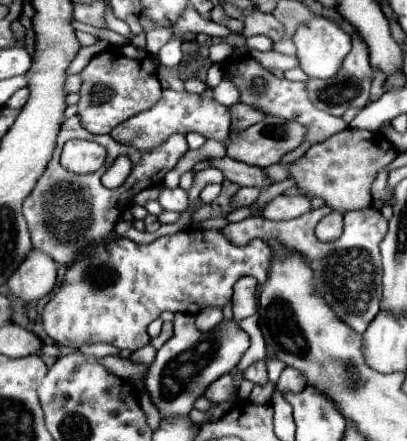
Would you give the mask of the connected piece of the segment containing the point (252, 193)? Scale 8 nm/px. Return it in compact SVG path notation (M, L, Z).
M243 187L233 198L231 198L231 206L233 210L241 208L241 206L251 206L253 202L257 202L259 198L259 190L255 187Z

